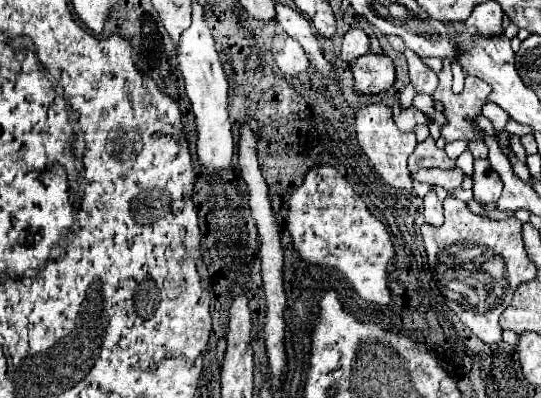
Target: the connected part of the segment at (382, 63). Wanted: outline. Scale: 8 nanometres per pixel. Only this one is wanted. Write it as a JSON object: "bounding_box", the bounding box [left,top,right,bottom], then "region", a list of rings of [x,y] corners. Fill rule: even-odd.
{"bounding_box":[352,54,394,94],"region":[[[364,54],[352,64],[354,72],[354,90],[358,94],[376,94],[388,90],[394,80],[394,62],[386,54]]]}

